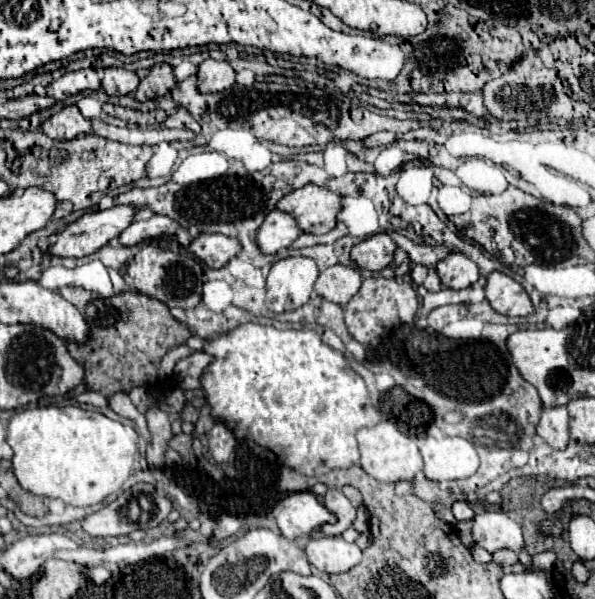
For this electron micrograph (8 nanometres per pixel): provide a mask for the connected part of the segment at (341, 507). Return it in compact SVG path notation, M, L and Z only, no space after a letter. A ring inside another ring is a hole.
M330 487L328 493L324 495L324 505L330 513L334 513L338 517L338 521L334 525L330 525L330 523L322 525L324 535L340 535L342 531L346 531L352 525L352 521L356 517L356 509L352 507L352 503L346 499L346 495L340 489Z

